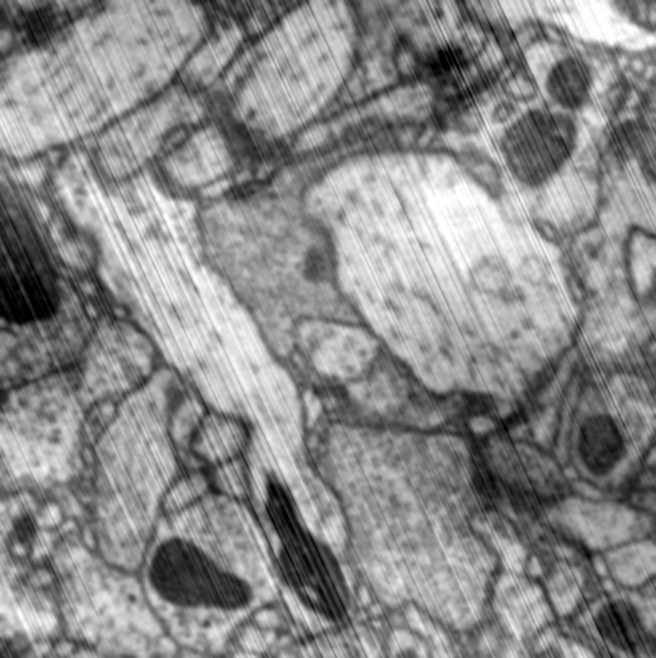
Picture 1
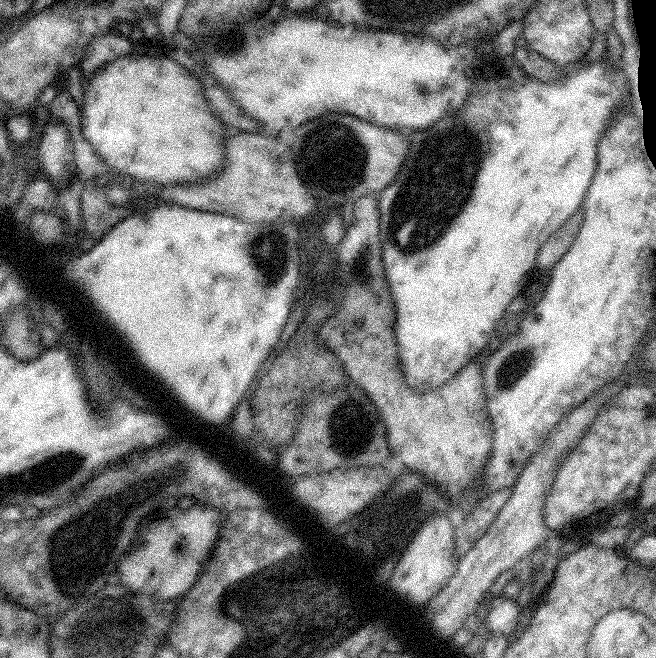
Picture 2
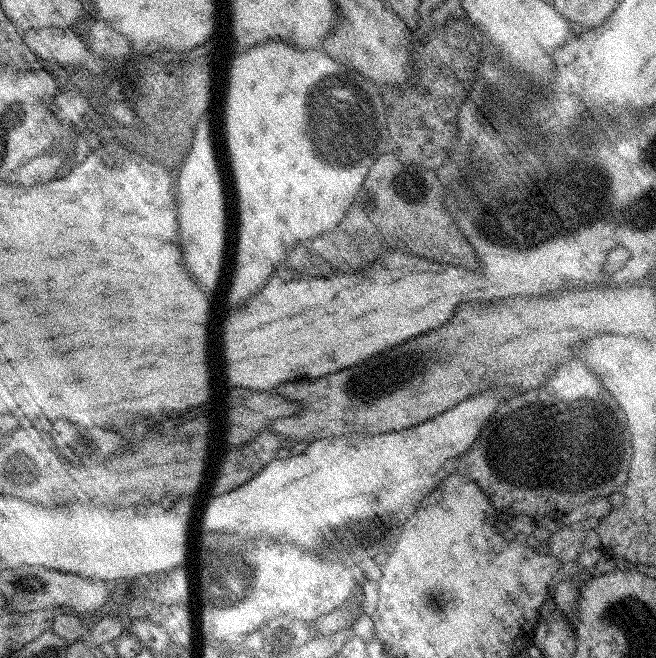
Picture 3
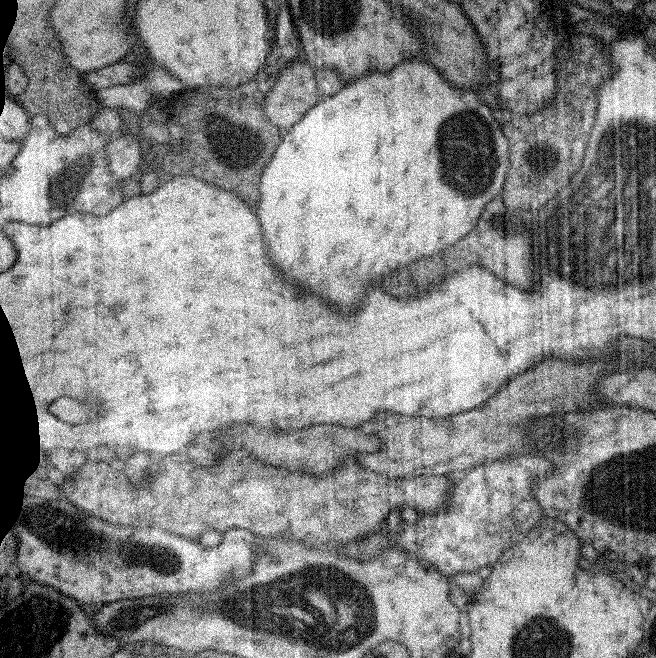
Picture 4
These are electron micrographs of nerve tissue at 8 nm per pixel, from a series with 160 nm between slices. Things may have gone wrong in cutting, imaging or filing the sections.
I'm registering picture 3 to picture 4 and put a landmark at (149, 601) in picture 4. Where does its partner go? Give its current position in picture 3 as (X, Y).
(86, 563)

